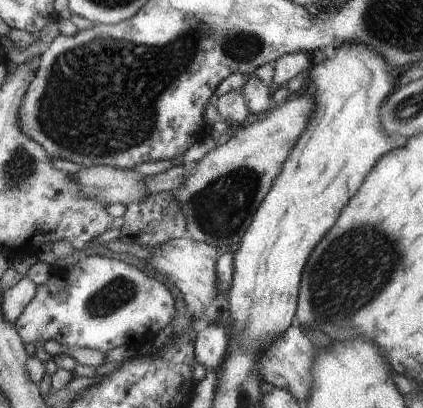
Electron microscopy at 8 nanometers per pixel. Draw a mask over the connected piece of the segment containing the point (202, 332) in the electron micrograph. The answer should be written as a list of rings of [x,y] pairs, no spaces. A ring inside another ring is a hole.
[[[202,324],[196,328],[198,333],[193,343],[195,360],[205,368],[218,370],[229,356],[229,336],[223,327]]]

